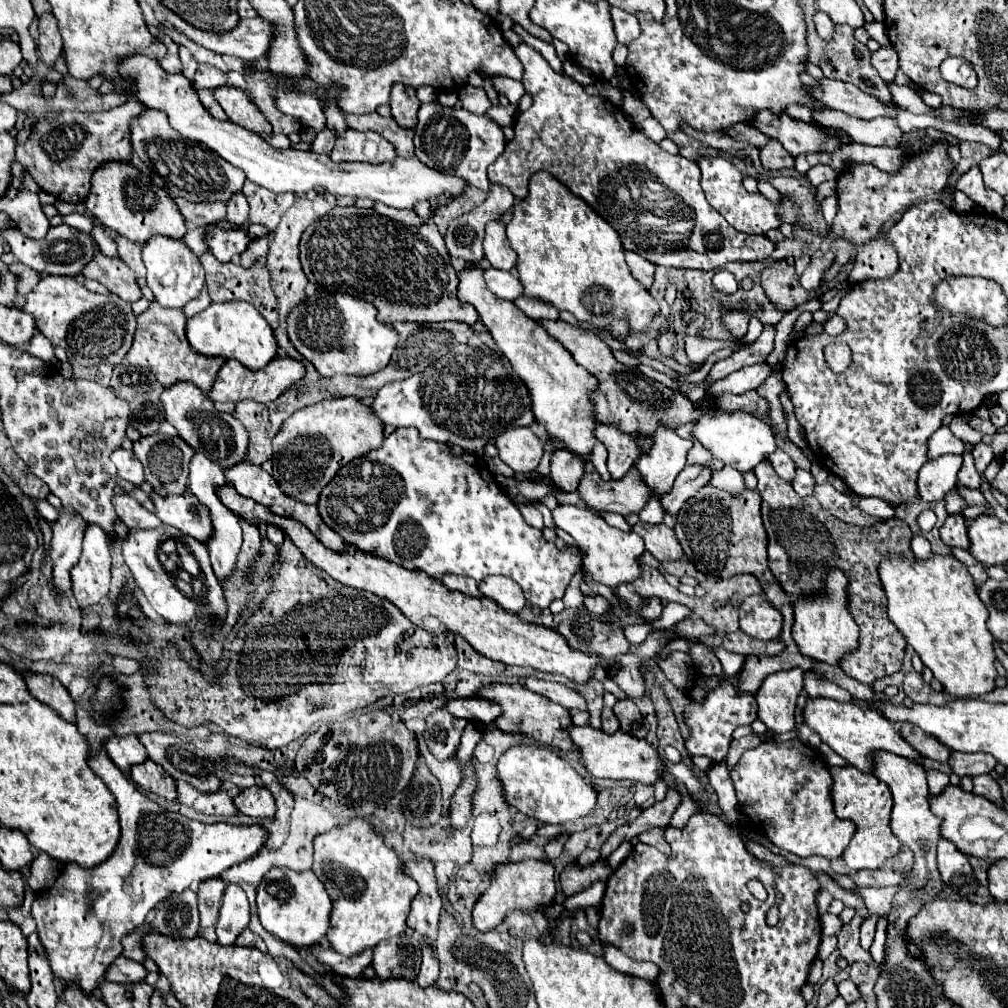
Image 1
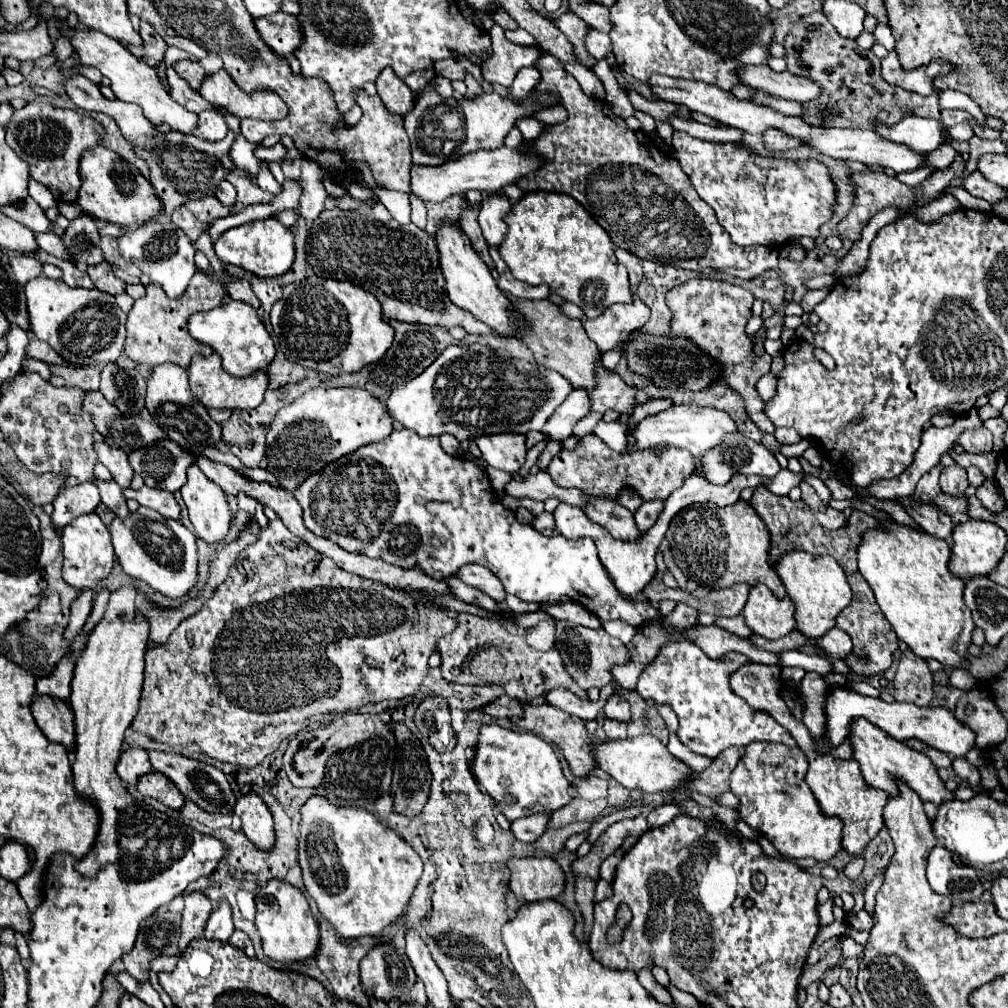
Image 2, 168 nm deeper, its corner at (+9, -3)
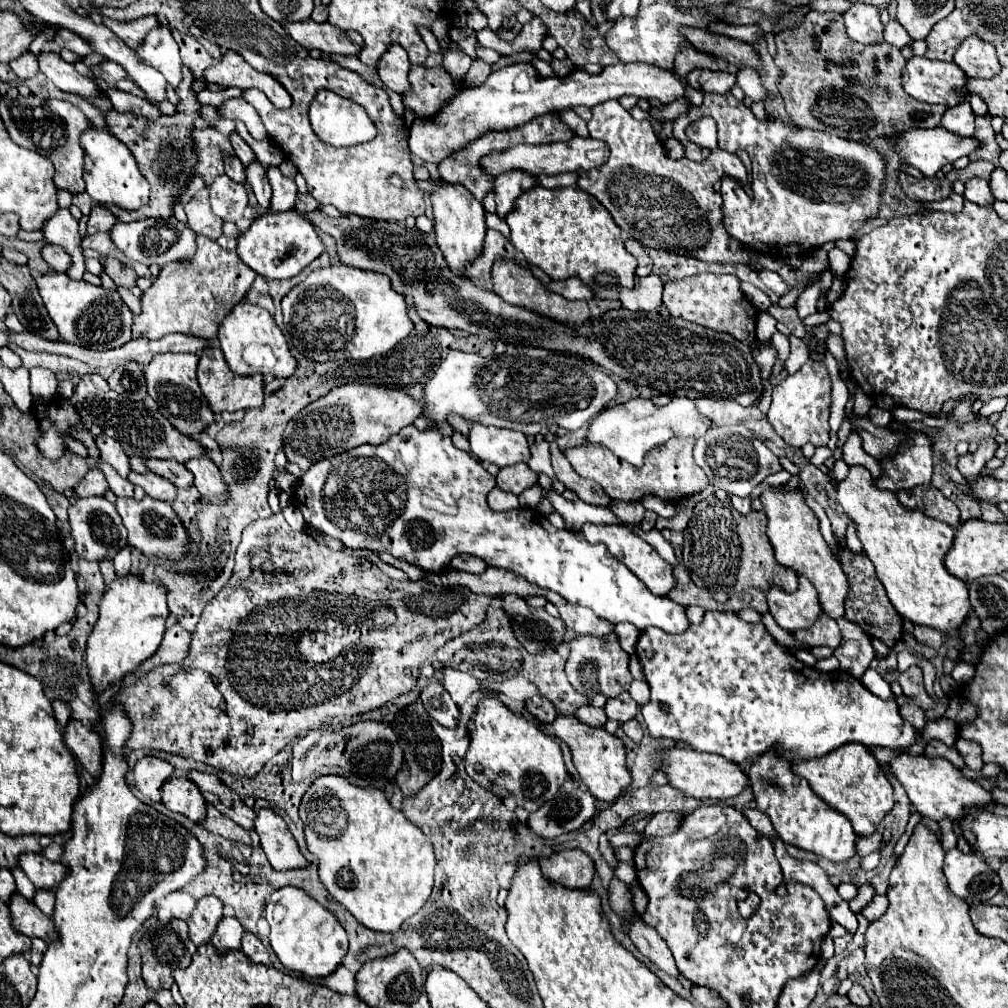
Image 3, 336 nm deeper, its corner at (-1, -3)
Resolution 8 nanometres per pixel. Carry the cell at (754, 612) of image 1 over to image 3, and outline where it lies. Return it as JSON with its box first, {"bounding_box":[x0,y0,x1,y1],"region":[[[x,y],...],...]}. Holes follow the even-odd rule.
{"bounding_box":[765,577,821,631],"region":[[[801,577],[801,587],[795,593],[787,593],[781,587],[771,587],[765,595],[769,613],[785,631],[807,629],[821,615],[817,591],[805,577]]]}

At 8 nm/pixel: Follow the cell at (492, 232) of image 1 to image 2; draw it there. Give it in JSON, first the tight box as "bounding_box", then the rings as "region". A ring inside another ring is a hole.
{"bounding_box":[477,193,511,245],"region":[[[501,193],[485,195],[485,199],[481,201],[481,211],[477,221],[489,245],[501,245],[507,229],[503,217],[509,213],[509,209],[511,209],[511,201]]]}

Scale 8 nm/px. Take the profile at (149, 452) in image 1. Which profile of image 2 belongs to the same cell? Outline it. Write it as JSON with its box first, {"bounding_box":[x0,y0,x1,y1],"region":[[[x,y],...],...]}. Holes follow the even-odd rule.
{"bounding_box":[129,441,195,493],"region":[[[159,441],[151,447],[133,451],[129,463],[133,471],[143,477],[147,487],[161,487],[175,493],[185,485],[185,471],[195,459],[175,441]]]}

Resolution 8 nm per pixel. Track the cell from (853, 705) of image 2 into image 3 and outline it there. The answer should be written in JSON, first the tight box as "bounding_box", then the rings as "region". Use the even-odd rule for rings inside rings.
{"bounding_box":[635,611,923,765],"region":[[[707,611],[701,625],[691,625],[679,635],[647,627],[647,631],[641,631],[635,651],[651,689],[651,701],[641,709],[649,733],[653,737],[685,741],[695,751],[717,753],[735,763],[743,761],[743,765],[751,765],[773,745],[781,747],[783,757],[799,761],[823,757],[847,743],[909,749],[923,739],[923,733],[899,715],[897,701],[873,695],[859,679],[841,669],[821,673],[799,663],[793,653],[783,651],[775,639],[767,635],[763,623],[745,623],[737,619],[733,611]],[[659,701],[669,703],[669,713],[657,713]]]}

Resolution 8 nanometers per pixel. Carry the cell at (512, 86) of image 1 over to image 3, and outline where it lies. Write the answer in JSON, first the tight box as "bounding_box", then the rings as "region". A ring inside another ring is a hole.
{"bounding_box":[551,59,575,77],"region":[[[553,59],[553,61],[551,61],[551,69],[555,71],[557,77],[563,77],[563,75],[569,75],[569,73],[575,69],[575,65],[573,65],[569,59],[563,59],[563,61]]]}

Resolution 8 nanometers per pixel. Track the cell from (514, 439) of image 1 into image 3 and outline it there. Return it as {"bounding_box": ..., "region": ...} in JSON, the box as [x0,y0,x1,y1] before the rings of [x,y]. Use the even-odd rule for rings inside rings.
{"bounding_box":[469,423,531,467],"region":[[[473,423],[469,433],[469,443],[471,451],[477,457],[491,461],[497,467],[527,463],[531,459],[527,437],[519,431],[483,427],[479,423]]]}

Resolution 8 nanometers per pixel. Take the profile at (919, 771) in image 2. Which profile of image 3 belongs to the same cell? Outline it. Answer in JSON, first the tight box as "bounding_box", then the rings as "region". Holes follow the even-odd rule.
{"bounding_box":[887,753,991,821],"region":[[[899,753],[891,757],[887,763],[887,771],[903,785],[907,791],[913,807],[917,813],[921,813],[925,819],[941,821],[943,817],[949,819],[961,819],[969,809],[985,807],[991,803],[991,793],[979,787],[975,781],[961,775],[959,769],[955,769],[947,759],[935,757],[929,759],[927,755],[911,755],[911,753]]]}

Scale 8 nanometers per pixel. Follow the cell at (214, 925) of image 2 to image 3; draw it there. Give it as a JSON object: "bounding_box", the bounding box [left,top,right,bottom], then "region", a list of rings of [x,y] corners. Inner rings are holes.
{"bounding_box":[211,917,243,949],"region":[[[223,917],[217,925],[217,931],[213,933],[211,943],[219,949],[239,949],[241,947],[241,935],[243,935],[243,927],[235,917]]]}

